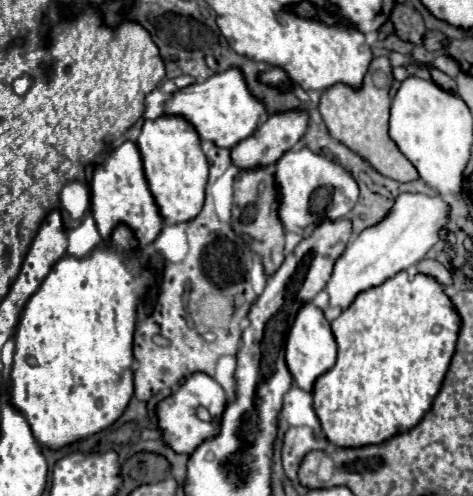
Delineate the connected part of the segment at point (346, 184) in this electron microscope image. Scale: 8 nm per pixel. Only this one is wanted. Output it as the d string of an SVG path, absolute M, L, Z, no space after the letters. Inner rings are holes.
M292 148L288 150L276 164L276 172L274 172L276 184L278 184L278 200L280 200L280 208L278 208L278 216L284 224L286 232L296 232L302 236L310 236L312 230L318 226L318 222L322 220L338 220L350 214L350 210L354 208L354 204L358 202L360 190L358 184L352 176L350 170L342 168L338 162L328 160L322 154L312 152L310 148ZM318 188L330 188L332 190L332 200L326 204L326 208L322 208L320 212L310 212L310 202L312 202L312 194Z

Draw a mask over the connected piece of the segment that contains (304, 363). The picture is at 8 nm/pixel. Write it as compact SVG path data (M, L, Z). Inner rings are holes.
M304 304L286 340L286 364L296 386L300 386L306 392L312 392L318 376L328 372L334 366L334 362L336 362L336 340L332 336L330 324L314 304Z

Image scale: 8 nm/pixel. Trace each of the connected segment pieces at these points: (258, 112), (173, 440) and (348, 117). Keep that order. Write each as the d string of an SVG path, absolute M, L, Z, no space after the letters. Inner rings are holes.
M228 68L226 72L210 76L202 84L192 84L176 92L166 104L166 114L184 116L196 126L202 140L212 140L220 148L234 148L240 140L248 138L256 130L260 118L266 114L266 106L250 92L244 72L240 68Z
M196 372L190 378L186 378L184 384L172 396L168 396L166 400L162 400L158 404L158 426L160 426L160 430L164 430L166 442L172 446L172 450L180 452L180 454L192 454L204 440L216 436L216 432L220 428L222 412L226 408L226 402L228 402L226 392L222 390L222 386L212 376ZM200 406L210 412L210 416L212 416L210 422L202 422L196 416L196 410Z
M380 56L374 60L384 60L384 66L380 62L372 62L372 68L368 70L368 74L364 76L364 82L358 90L346 84L334 84L330 88L326 88L322 92L322 100L320 100L320 114L322 120L330 132L330 136L334 136L336 140L340 140L342 144L346 144L348 148L352 148L354 152L360 152L360 156L364 156L378 172L384 172L384 176L392 178L392 180L400 180L400 182L410 182L418 178L416 168L412 166L412 162L398 150L396 142L388 136L388 118L390 118L390 86L392 86L392 66L388 56ZM374 78L388 78L388 86L378 86L374 84Z

